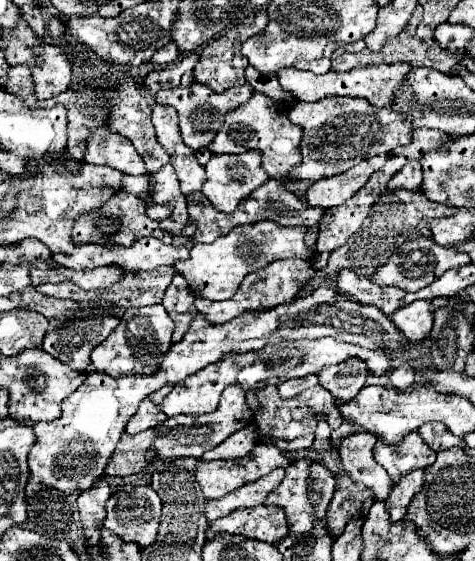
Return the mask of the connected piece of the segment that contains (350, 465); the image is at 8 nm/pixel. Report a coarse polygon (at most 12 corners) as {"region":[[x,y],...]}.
{"region":[[351,434],[339,448],[347,478],[385,502],[393,488],[373,458],[377,438]]}

